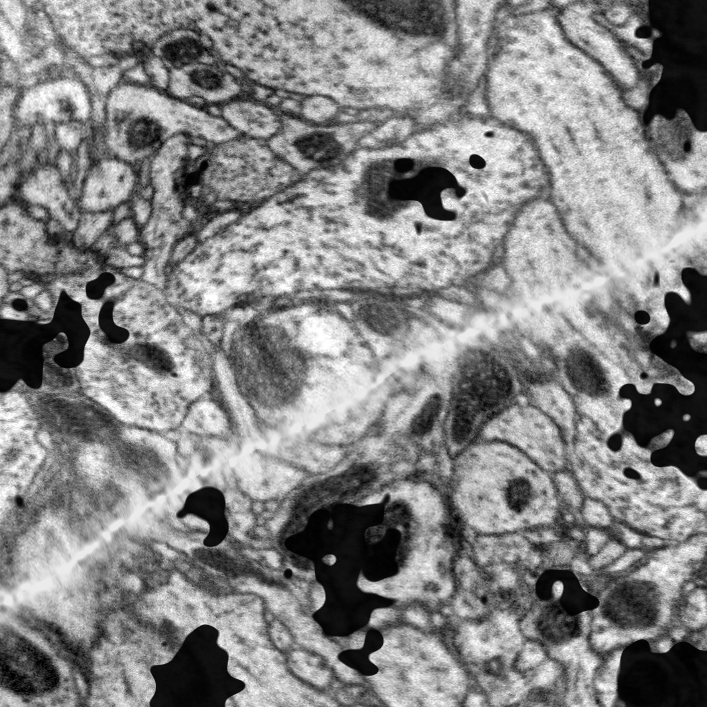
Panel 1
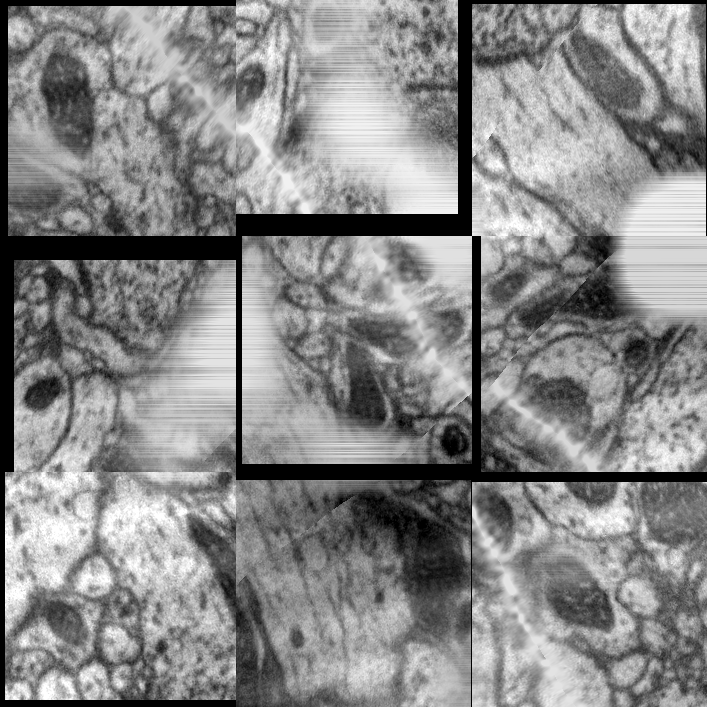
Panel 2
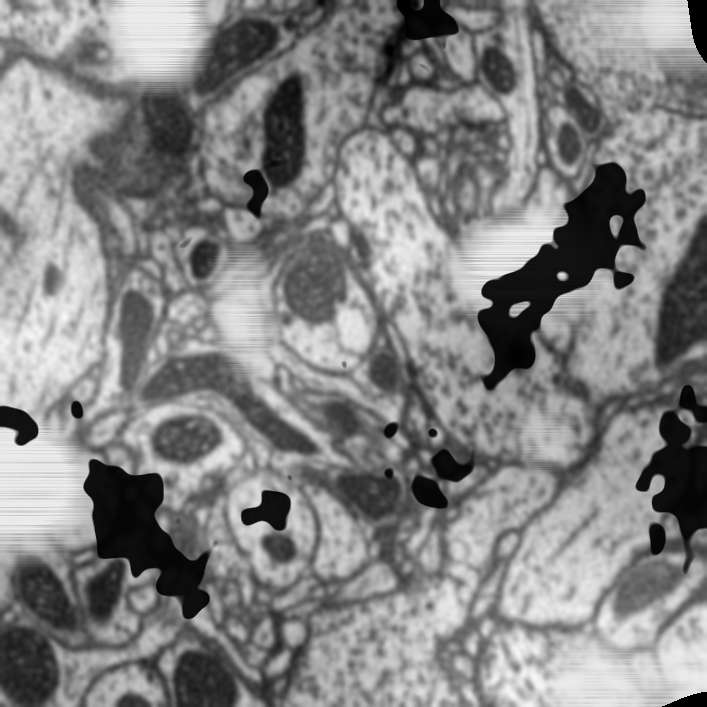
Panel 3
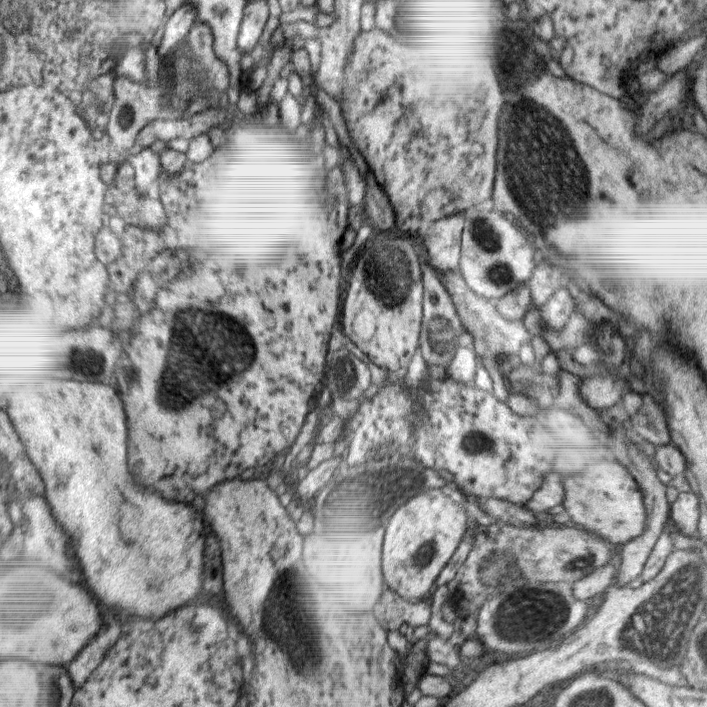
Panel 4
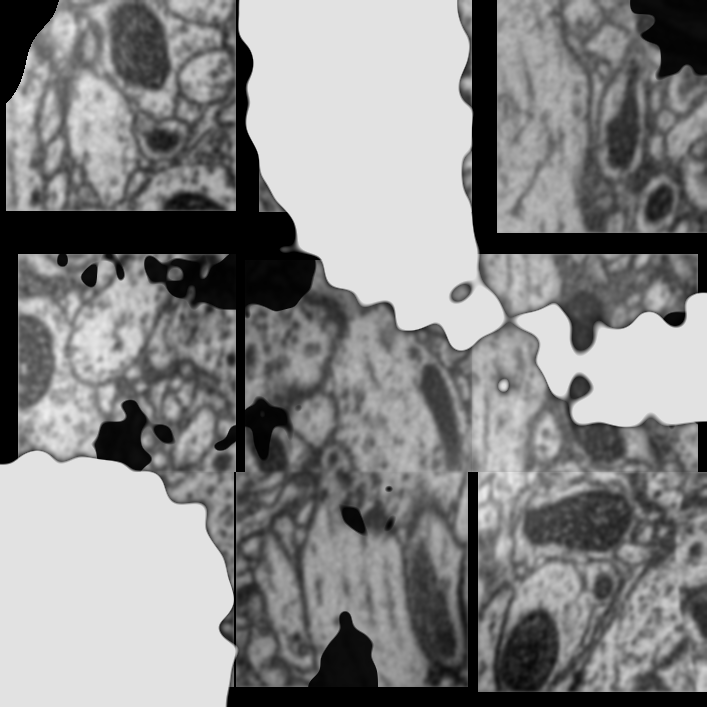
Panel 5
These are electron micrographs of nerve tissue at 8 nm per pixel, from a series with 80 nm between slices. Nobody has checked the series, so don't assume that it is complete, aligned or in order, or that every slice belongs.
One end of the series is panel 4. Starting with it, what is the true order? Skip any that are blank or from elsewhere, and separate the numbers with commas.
4, 1, 3, 2, 5

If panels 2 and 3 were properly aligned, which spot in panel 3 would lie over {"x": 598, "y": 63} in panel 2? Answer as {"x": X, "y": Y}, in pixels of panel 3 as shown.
{"x": 626, "y": 606}

